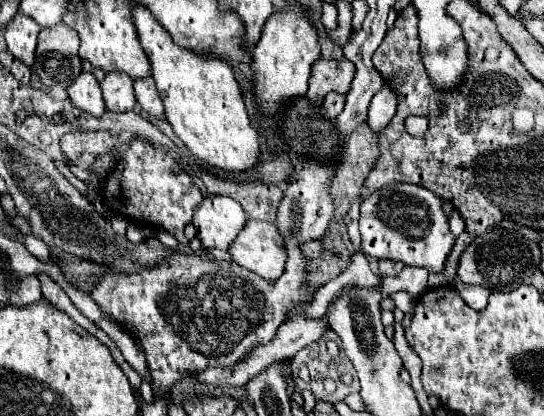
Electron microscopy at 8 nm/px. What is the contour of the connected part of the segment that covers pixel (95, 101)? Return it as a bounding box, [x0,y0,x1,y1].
[67,72,105,116]

